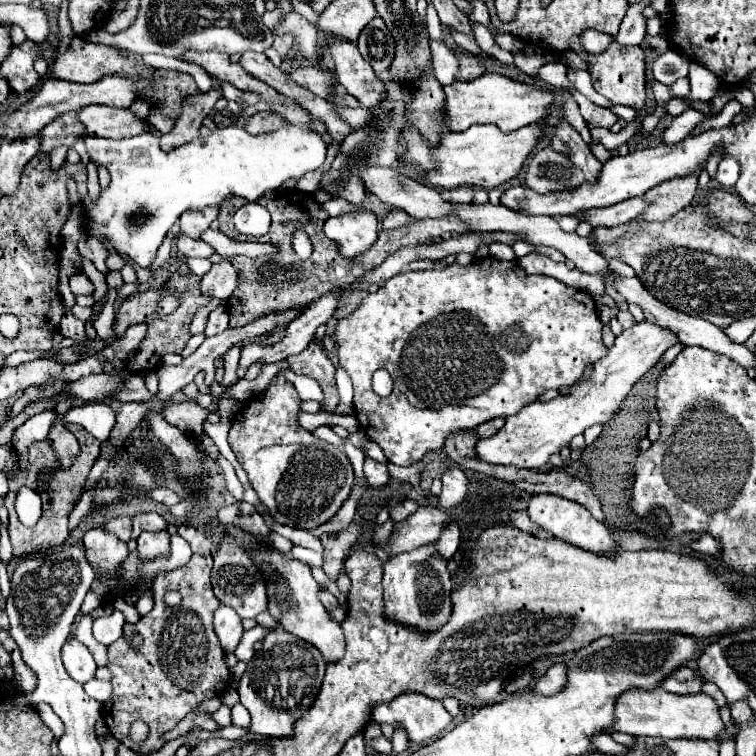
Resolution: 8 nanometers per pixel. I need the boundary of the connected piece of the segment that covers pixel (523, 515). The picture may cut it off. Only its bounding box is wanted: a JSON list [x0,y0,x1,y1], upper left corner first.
[508,510,540,535]

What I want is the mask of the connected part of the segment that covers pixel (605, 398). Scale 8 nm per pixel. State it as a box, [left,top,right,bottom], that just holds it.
[477,320,677,470]

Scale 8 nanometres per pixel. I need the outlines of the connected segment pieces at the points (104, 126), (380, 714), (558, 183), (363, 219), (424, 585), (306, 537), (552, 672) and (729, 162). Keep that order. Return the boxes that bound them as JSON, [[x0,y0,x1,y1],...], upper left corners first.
[[77,104,149,138],[373,694,453,742],[525,148,585,194],[323,210,377,258],[383,546,453,630],[273,522,323,554],[533,664,565,696],[715,156,739,188]]

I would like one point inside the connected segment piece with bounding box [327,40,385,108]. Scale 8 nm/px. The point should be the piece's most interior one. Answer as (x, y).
(355, 75)

